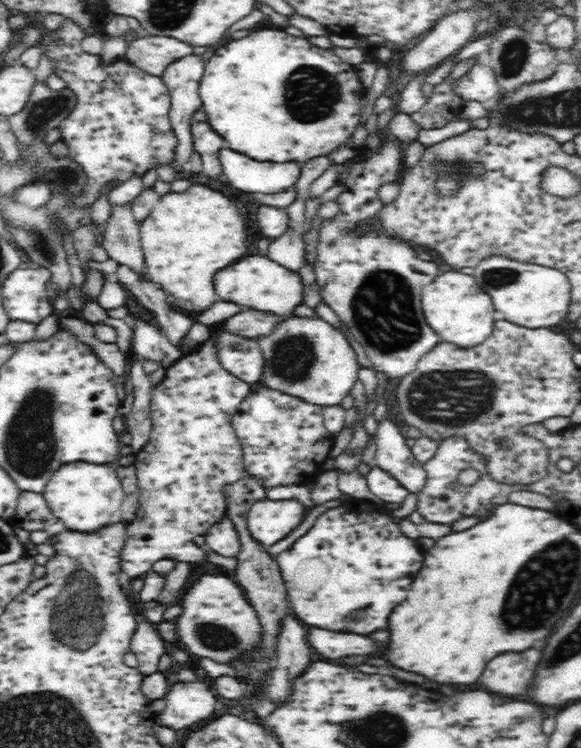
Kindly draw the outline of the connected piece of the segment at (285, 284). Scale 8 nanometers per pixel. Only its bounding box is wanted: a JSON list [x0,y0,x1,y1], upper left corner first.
[216,256,304,320]

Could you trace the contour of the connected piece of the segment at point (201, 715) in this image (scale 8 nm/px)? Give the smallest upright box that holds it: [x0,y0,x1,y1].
[158,679,218,730]

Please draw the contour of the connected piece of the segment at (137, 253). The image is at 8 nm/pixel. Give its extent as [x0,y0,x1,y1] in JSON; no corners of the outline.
[102,206,150,283]

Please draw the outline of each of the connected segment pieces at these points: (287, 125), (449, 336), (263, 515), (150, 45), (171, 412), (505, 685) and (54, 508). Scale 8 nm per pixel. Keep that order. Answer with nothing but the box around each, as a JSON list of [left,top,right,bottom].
[[199,28,365,164],[422,272,496,348],[247,496,307,546],[124,35,198,77],[119,339,253,578],[478,648,540,694],[44,464,125,533]]

